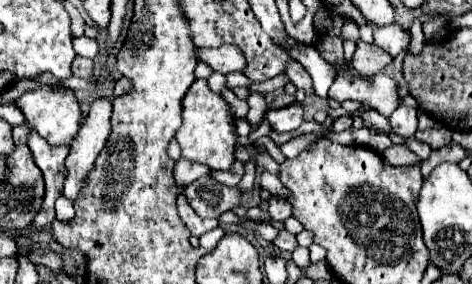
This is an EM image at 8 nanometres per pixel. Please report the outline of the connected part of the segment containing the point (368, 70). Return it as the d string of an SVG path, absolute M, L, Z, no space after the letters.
M358 42L356 54L352 58L352 66L366 76L374 76L374 74L380 74L384 70L384 66L388 66L392 60L394 58L388 52L384 52L382 48L378 48L376 44Z

